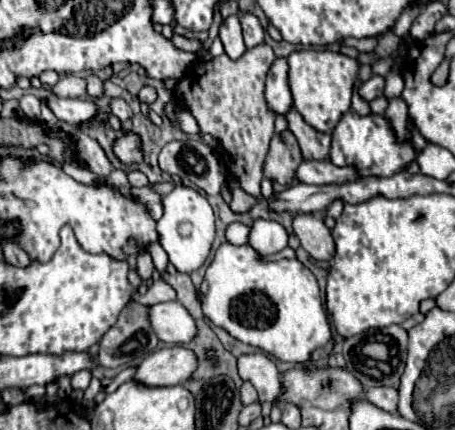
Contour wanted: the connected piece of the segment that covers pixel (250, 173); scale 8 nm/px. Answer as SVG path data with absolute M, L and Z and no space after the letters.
M259 44L247 50L239 60L231 60L227 54L213 58L211 62L197 62L193 72L179 80L173 92L173 100L167 106L173 118L173 104L179 100L185 110L189 110L201 132L211 134L219 142L221 154L227 154L227 172L235 174L245 188L245 192L259 196L259 184L263 180L263 160L273 136L271 110L265 102L265 80L267 70L273 66L275 54L269 44Z

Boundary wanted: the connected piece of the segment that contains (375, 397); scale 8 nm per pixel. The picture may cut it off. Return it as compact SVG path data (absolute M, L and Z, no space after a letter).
M387 386L369 388L365 390L365 400L389 414L397 414L397 390L395 388L387 388Z

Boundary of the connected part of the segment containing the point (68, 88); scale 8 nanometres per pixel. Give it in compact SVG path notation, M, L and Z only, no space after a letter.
M61 74L59 82L53 86L53 92L59 98L83 98L87 94L85 80L77 74Z

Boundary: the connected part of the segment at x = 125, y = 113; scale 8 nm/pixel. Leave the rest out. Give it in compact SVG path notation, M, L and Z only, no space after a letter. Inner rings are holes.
M111 98L109 106L111 106L111 112L113 112L119 120L129 120L131 114L133 114L131 108L129 108L129 104L127 104L123 98Z

